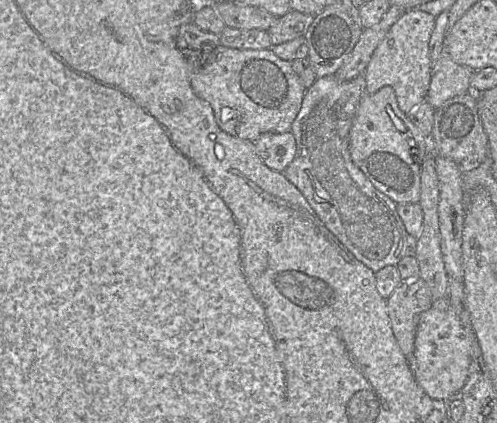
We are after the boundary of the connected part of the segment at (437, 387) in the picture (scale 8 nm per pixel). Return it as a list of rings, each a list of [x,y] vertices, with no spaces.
[[[447,299],[433,301],[432,306],[420,316],[414,342],[414,350],[409,358],[409,365],[418,385],[436,403],[447,402],[460,394],[464,387],[471,364],[471,344],[468,332],[457,317]]]

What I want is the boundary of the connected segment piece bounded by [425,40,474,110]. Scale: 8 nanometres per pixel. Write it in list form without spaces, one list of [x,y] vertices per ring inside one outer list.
[[[444,40],[444,53],[435,64],[434,71],[431,75],[430,86],[426,96],[426,102],[429,103],[435,110],[441,107],[447,100],[473,92],[470,88],[470,81],[473,75],[471,69],[457,64],[445,53],[445,40]]]

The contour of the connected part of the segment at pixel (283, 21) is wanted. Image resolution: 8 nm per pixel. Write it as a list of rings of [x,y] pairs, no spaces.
[[[290,10],[282,17],[276,17],[268,30],[272,45],[279,45],[305,36],[314,16]]]

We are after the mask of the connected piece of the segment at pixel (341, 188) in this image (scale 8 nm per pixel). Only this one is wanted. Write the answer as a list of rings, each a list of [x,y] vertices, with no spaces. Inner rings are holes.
[[[364,74],[349,81],[339,81],[335,75],[317,78],[306,90],[301,109],[291,126],[296,154],[283,174],[303,194],[325,227],[358,261],[376,273],[386,266],[397,266],[403,257],[414,256],[414,253],[408,254],[409,234],[397,213],[397,204],[377,190],[351,159],[349,132],[365,93]]]

